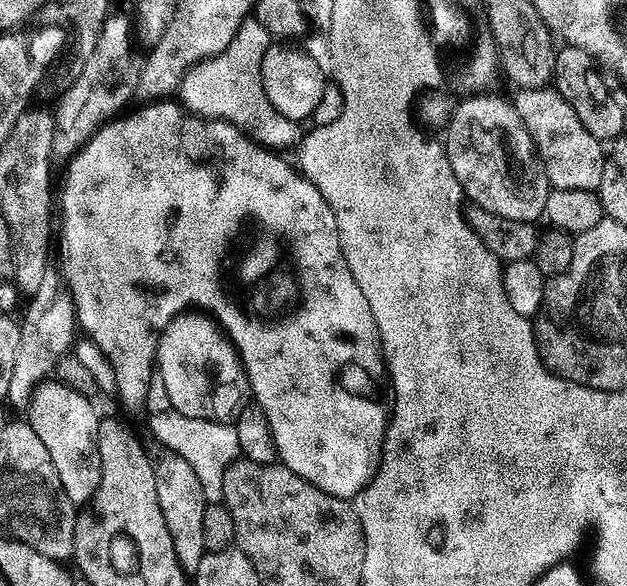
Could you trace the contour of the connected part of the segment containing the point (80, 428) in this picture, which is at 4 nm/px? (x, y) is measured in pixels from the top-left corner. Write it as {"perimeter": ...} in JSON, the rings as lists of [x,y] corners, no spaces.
{"perimeter":[[[50,378],[39,385],[28,405],[28,422],[32,430],[36,430],[36,438],[44,442],[44,450],[48,450],[52,466],[56,466],[60,486],[64,486],[64,494],[68,494],[75,506],[87,505],[102,481],[102,463],[96,443],[100,412],[90,403],[91,397],[82,396],[66,384]]]}

